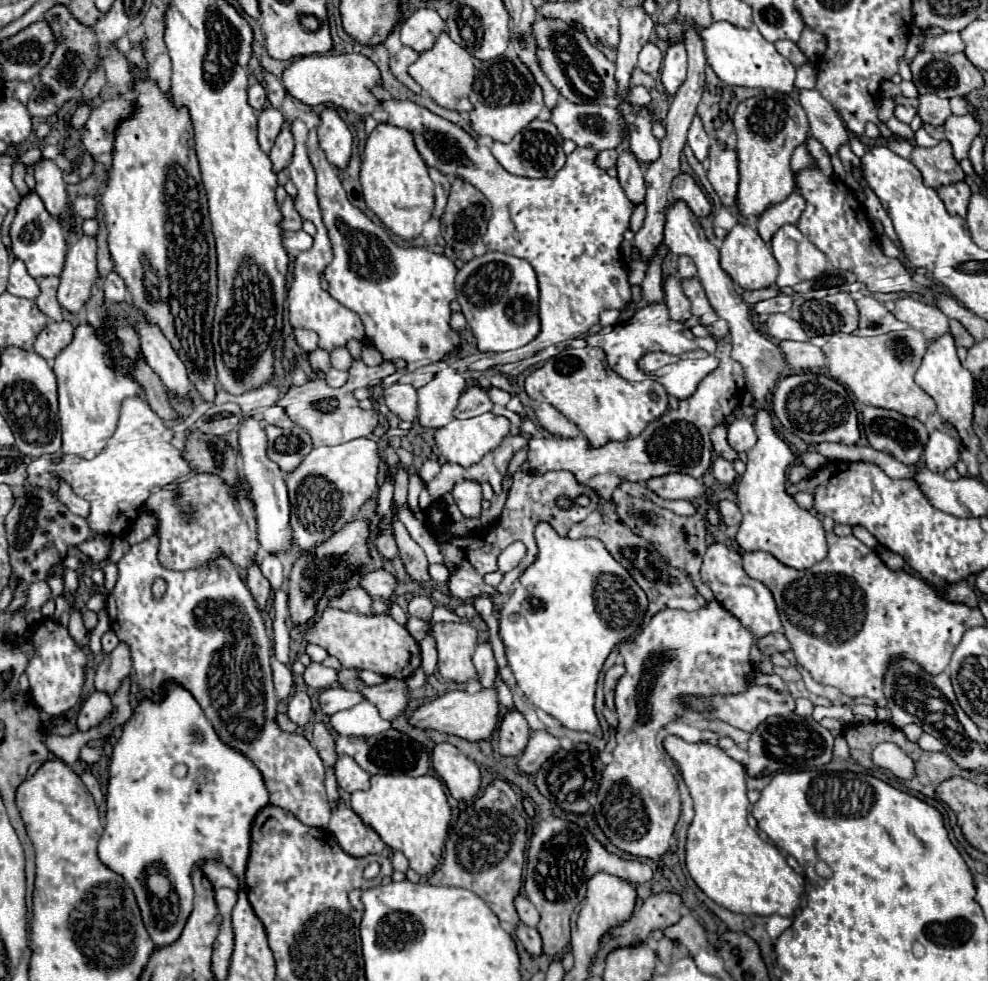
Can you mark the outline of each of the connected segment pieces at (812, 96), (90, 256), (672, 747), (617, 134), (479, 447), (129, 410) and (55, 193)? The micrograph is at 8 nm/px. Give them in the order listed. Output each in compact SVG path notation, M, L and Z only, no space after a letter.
M800 90L800 104L808 114L810 134L818 138L828 150L836 176L840 180L846 180L847 172L838 158L838 148L850 142L850 132L844 126L842 118L836 114L834 106L818 90Z
M84 234L68 248L58 288L60 304L68 312L78 312L90 298L96 276L96 238Z
M670 734L662 744L678 764L694 800L696 814L688 828L686 868L696 886L716 904L738 914L794 916L804 892L804 878L788 866L774 844L762 840L748 824L744 766L710 742L690 744Z
M560 98L560 102L550 110L550 122L558 128L562 138L576 142L576 146L590 146L598 152L618 148L628 132L628 126L622 124L622 116L616 108L604 104L572 104L566 98Z
M486 412L468 420L452 420L448 426L442 426L434 432L434 440L438 446L438 452L452 464L460 464L464 468L480 462L484 454L488 454L492 448L496 448L504 436L510 432L510 422L504 416L496 416L494 412Z
M126 398L122 402L120 420L114 436L104 450L92 458L76 458L64 452L42 454L28 466L28 484L46 488L54 496L58 494L58 478L70 484L72 492L90 502L90 528L96 534L118 536L126 534L138 516L142 504L150 496L152 488L162 488L184 480L190 474L190 466L180 458L180 450L170 444L172 430L142 398Z
M44 160L36 172L36 186L30 190L38 194L46 206L46 210L56 216L62 222L68 222L68 192L66 192L66 182L64 182L64 172L52 162Z

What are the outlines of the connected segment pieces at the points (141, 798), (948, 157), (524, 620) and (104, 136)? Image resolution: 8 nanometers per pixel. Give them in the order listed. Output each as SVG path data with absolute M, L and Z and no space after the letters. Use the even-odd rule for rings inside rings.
M164 682L158 698L142 698L132 710L132 716L122 726L122 736L114 744L114 752L108 766L108 790L106 790L106 826L98 842L100 860L128 882L134 890L144 926L154 944L172 944L190 912L192 912L192 882L190 872L198 862L216 860L228 866L244 888L244 870L250 854L250 826L260 808L268 804L268 788L254 762L240 754L236 748L220 742L212 722L208 722L200 704L178 682ZM186 764L188 774L176 778L172 768Z
M942 140L934 148L920 148L912 150L912 162L922 172L924 184L930 188L940 188L948 184L962 182L966 178L962 166L952 156L952 146Z
M548 522L536 526L538 556L520 574L520 586L510 594L500 610L500 640L506 648L508 666L514 672L518 688L540 710L560 720L570 730L582 730L602 736L598 718L594 714L594 690L612 648L626 640L642 622L646 612L646 594L632 580L632 576L608 554L598 538L570 540L558 536Z
M106 100L100 106L96 106L82 132L84 148L94 156L112 152L116 122L128 116L130 112L132 112L130 100Z

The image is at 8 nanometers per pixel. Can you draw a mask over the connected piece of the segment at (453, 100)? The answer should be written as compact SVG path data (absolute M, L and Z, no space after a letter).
M442 32L430 50L420 52L418 60L408 68L408 72L422 86L422 90L426 90L430 94L430 98L438 106L448 108L448 110L456 110L456 112L470 112L472 110L472 104L468 100L470 90L472 90L472 82L474 82L472 56L462 46L452 42L448 32Z

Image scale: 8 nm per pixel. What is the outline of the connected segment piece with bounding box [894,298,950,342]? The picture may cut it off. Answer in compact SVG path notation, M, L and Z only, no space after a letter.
M902 298L896 302L896 312L894 316L908 326L920 330L930 342L936 338L948 334L948 318L932 304L924 304L920 300L912 298Z

